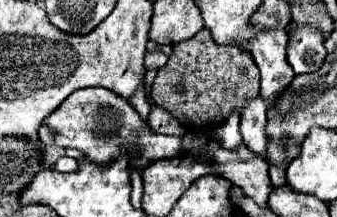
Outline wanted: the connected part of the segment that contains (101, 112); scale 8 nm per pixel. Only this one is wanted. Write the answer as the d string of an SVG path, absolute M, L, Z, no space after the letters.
M86 87L74 91L44 123L54 131L54 143L58 147L76 147L96 163L108 163L116 159L122 147L126 147L130 153L130 167L138 167L140 171L152 161L178 155L182 145L182 137L166 137L152 133L148 125L140 121L138 113L124 97L104 87Z

